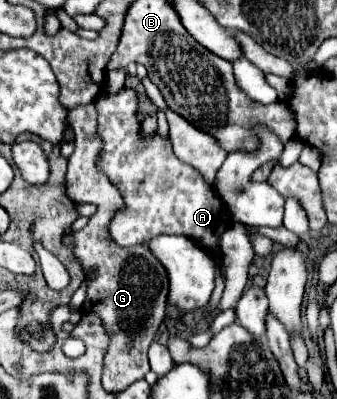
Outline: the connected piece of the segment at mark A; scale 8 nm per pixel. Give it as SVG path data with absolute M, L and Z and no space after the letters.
M122 88L116 94L106 94L98 100L96 110L98 136L102 140L98 170L108 176L124 200L124 208L112 214L110 238L120 248L132 248L158 234L178 234L196 240L218 260L222 256L220 238L230 226L230 214L204 176L176 158L170 136L160 136L158 132L152 136L142 134L136 92Z

